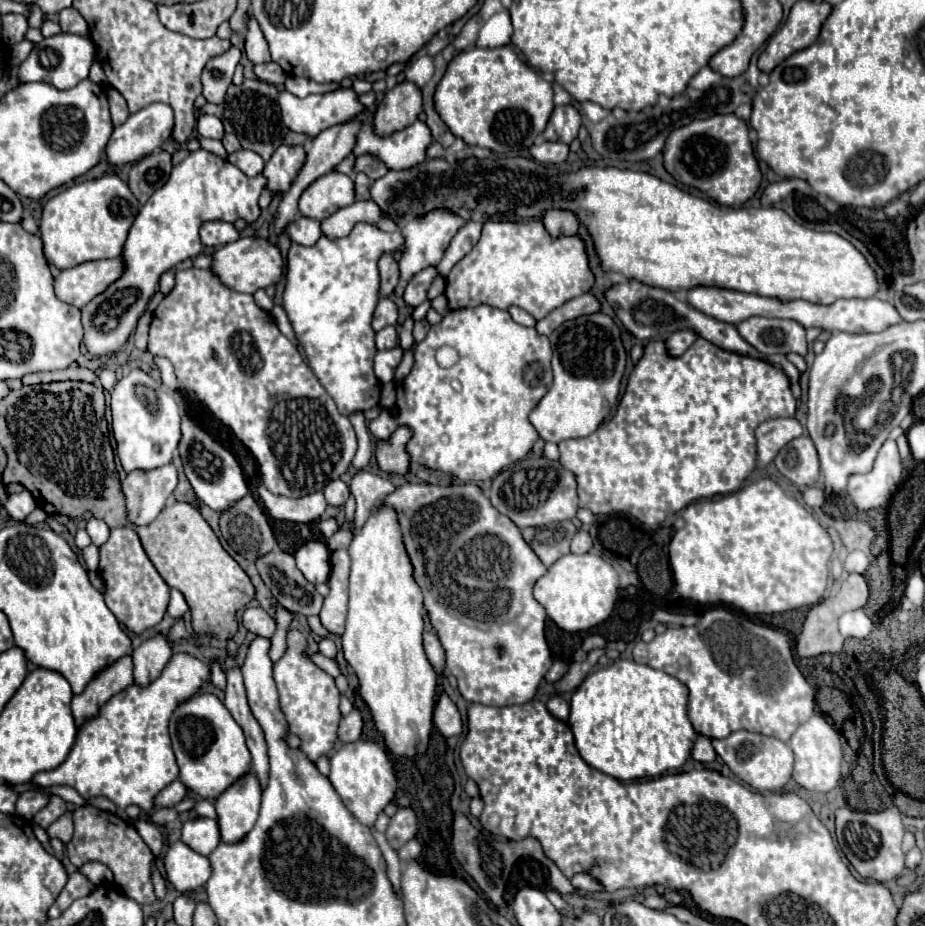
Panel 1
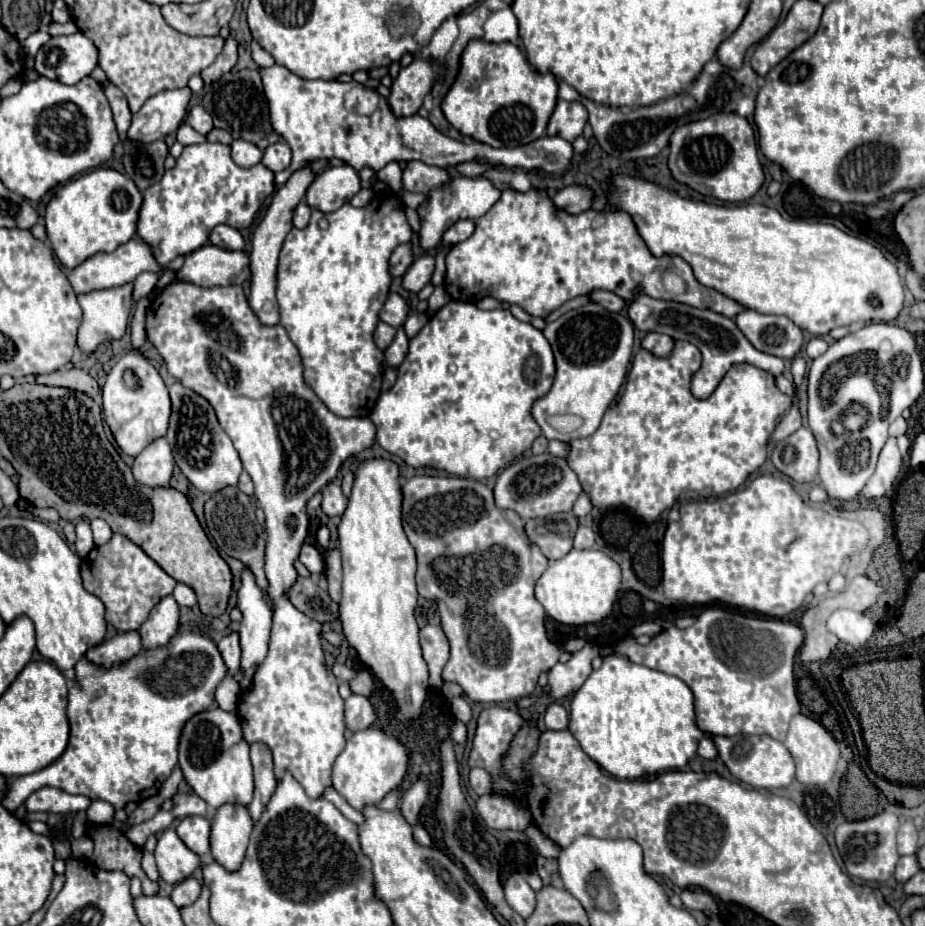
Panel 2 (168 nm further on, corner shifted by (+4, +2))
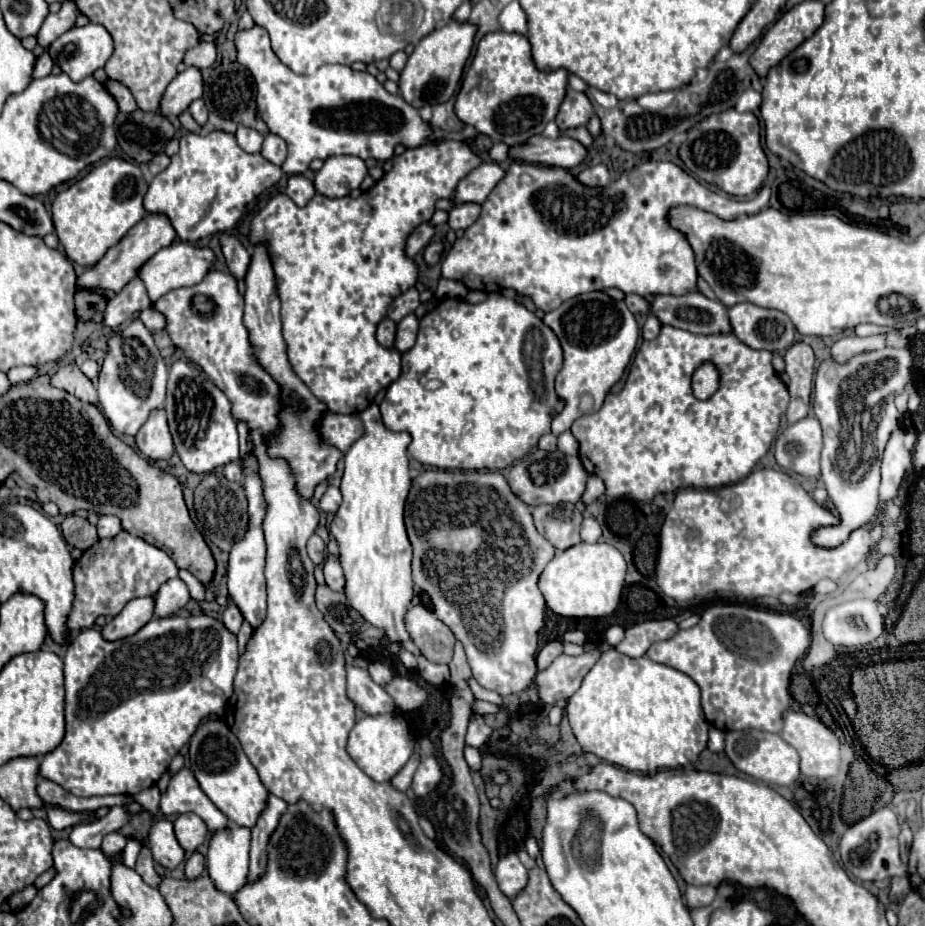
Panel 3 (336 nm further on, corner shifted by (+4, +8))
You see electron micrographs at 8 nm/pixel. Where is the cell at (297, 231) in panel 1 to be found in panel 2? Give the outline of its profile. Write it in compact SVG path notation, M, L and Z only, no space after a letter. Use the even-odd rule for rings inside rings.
M300 201L300 203L298 203L298 207L294 209L294 219L292 219L294 227L298 227L298 229L304 229L304 225L308 225L310 211L312 211L312 209L308 207L308 203L306 203L306 201Z

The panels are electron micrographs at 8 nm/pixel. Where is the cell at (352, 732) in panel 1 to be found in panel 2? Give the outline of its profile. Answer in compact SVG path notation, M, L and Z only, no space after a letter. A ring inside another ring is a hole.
M352 693L346 699L346 727L350 731L360 731L370 727L376 721L376 711L374 705L368 697Z

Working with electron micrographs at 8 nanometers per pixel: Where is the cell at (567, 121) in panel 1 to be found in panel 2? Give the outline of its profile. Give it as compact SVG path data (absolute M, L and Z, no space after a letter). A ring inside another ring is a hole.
M560 99L548 123L548 135L560 135L572 143L576 137L582 135L586 121L588 121L588 111L582 103L578 101L568 103Z

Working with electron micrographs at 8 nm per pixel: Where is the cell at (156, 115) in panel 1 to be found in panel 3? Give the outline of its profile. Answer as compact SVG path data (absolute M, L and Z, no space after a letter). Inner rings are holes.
M188 67L170 81L156 113L164 117L178 117L198 97L202 97L202 75L196 67Z

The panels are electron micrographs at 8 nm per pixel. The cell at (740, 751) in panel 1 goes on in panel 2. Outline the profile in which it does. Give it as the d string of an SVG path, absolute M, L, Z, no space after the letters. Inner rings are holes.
M734 735L734 737L714 737L718 745L718 753L730 773L752 785L752 787L762 787L762 789L780 789L788 787L794 779L794 761L784 743L772 739L772 737L758 737L758 735Z

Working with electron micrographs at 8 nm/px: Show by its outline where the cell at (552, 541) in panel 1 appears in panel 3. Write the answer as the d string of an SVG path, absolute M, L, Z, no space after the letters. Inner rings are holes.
M572 503L558 505L538 505L532 509L534 525L544 535L556 551L564 551L576 543L580 543L580 523L582 513Z

